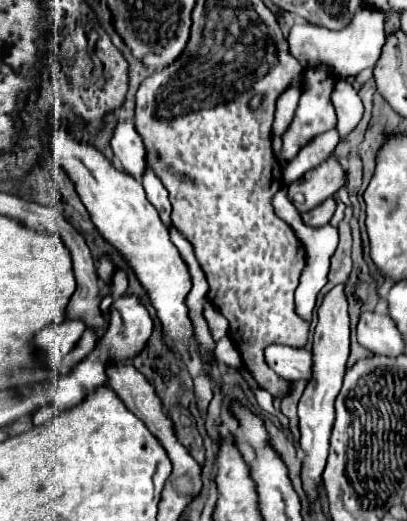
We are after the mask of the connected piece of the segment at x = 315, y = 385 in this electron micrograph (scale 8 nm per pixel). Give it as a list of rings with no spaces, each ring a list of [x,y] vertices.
[[[345,283],[335,285],[323,299],[317,315],[319,323],[315,327],[313,337],[313,377],[307,383],[307,389],[299,401],[299,429],[301,429],[301,479],[303,479],[303,491],[307,493],[309,503],[319,501],[319,483],[321,473],[325,469],[327,451],[329,451],[329,435],[335,419],[335,397],[341,389],[343,373],[347,369],[347,357],[349,357],[349,315],[347,315],[347,295],[345,295]]]

